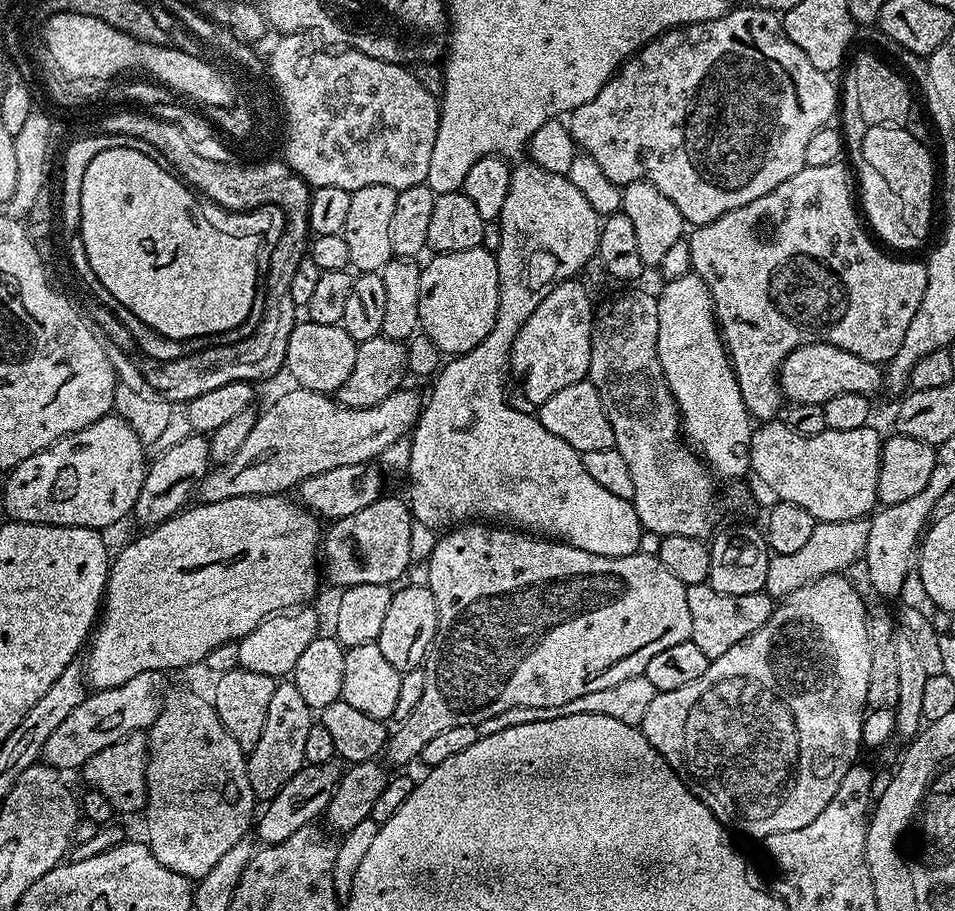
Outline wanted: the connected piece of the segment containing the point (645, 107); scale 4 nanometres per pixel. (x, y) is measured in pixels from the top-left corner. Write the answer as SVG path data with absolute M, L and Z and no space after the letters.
M733 7L722 18L710 22L698 22L697 24L682 24L656 36L646 46L642 46L637 52L633 52L620 66L620 71L604 83L602 90L590 98L582 106L578 106L567 117L568 133L578 145L579 151L585 156L594 158L598 162L602 174L610 178L610 182L621 186L633 184L644 180L652 184L682 214L682 218L692 226L709 224L714 218L722 218L730 210L738 210L738 206L746 206L746 202L754 202L754 198L762 198L762 194L770 194L774 186L782 186L786 178L794 178L798 170L802 170L806 162L806 146L810 142L814 130L825 127L828 120L836 112L836 88L832 85L833 77L827 72L818 70L811 64L810 58L790 42L790 38L784 29L784 21L777 13L769 12L767 8Z

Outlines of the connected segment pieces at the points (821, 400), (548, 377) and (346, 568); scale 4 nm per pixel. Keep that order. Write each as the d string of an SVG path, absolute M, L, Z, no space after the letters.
M807 344L791 352L782 362L778 388L783 399L792 404L825 404L830 398L838 398L838 394L871 397L872 392L881 391L883 382L881 365L858 358L858 354L850 354L838 346Z
M576 278L563 280L554 286L554 290L542 298L538 310L526 318L522 330L518 330L518 338L514 338L511 375L520 379L519 391L538 406L544 404L546 398L558 394L558 390L585 379L588 374L594 303L578 281Z
M381 496L370 506L359 510L354 515L335 519L322 538L322 560L326 562L325 577L337 588L345 588L350 585L393 585L401 575L409 571L412 564L410 554L410 538L413 534L414 521L409 503L394 497Z

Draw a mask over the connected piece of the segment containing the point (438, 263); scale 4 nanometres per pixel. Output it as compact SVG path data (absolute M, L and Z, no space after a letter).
M484 247L458 250L457 252L441 252L431 257L433 260L426 263L420 270L420 289L418 290L418 318L423 335L438 346L441 353L449 357L462 356L465 352L474 350L496 321L498 302L500 301L500 283L498 282L498 266L493 253L487 252Z

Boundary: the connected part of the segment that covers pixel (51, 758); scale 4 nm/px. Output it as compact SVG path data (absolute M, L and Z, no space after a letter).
M147 672L138 674L138 678L130 678L130 682L122 682L122 686L117 688L93 691L82 702L82 706L77 706L57 726L54 734L46 738L46 746L42 753L43 763L57 770L65 770L64 768L80 770L94 754L98 754L98 750L114 746L114 742L125 740L131 732L151 728L166 699L164 680L165 677L159 672Z

